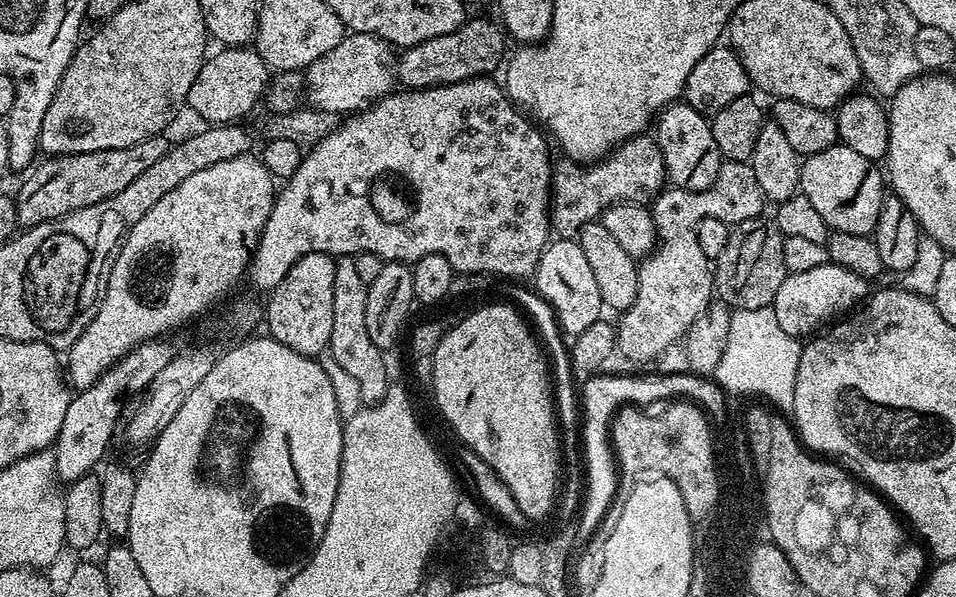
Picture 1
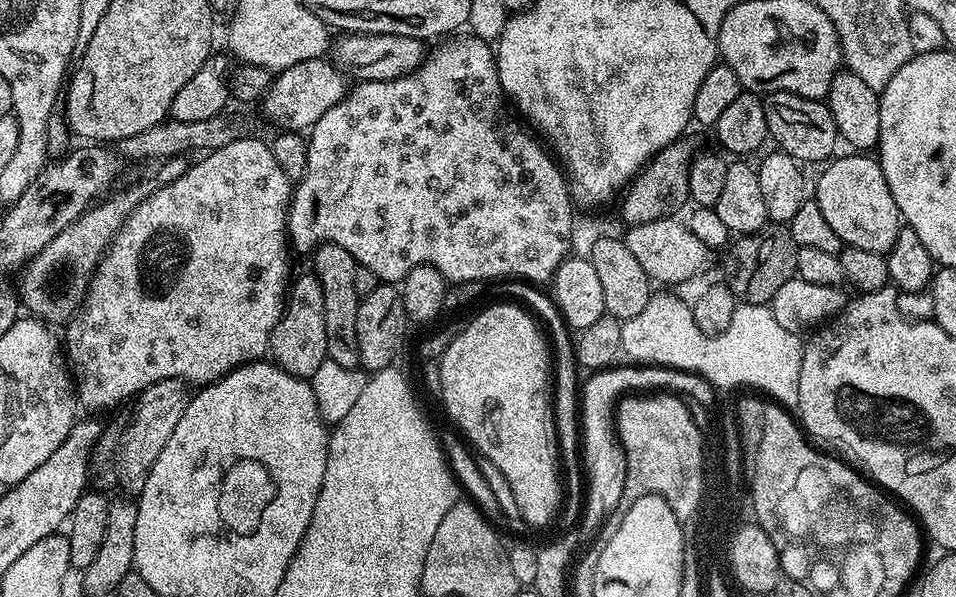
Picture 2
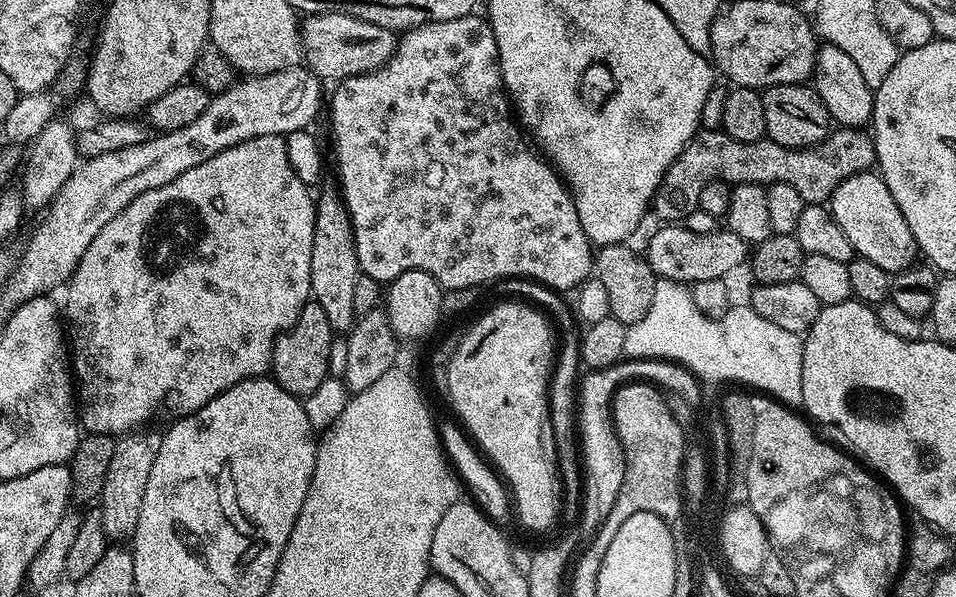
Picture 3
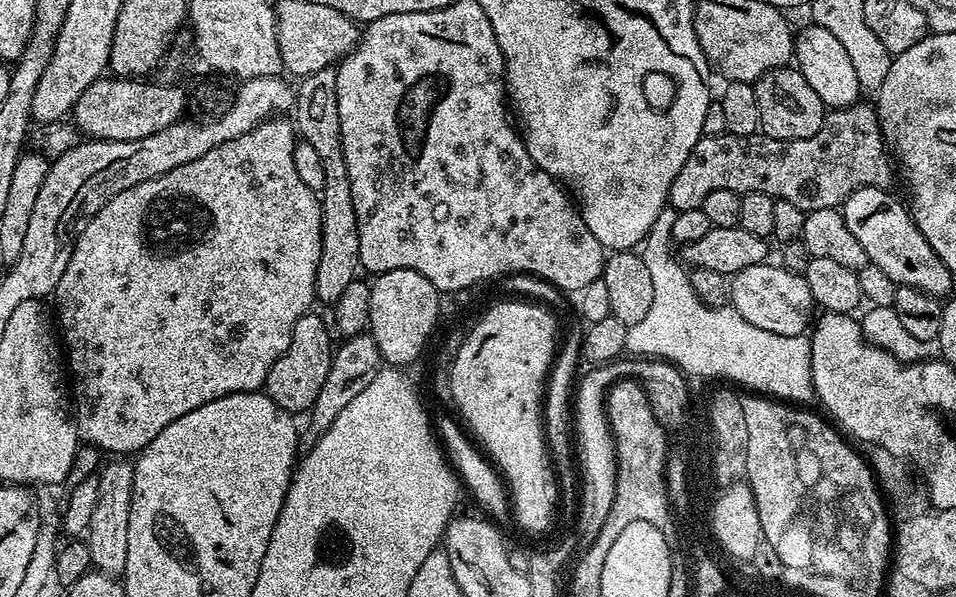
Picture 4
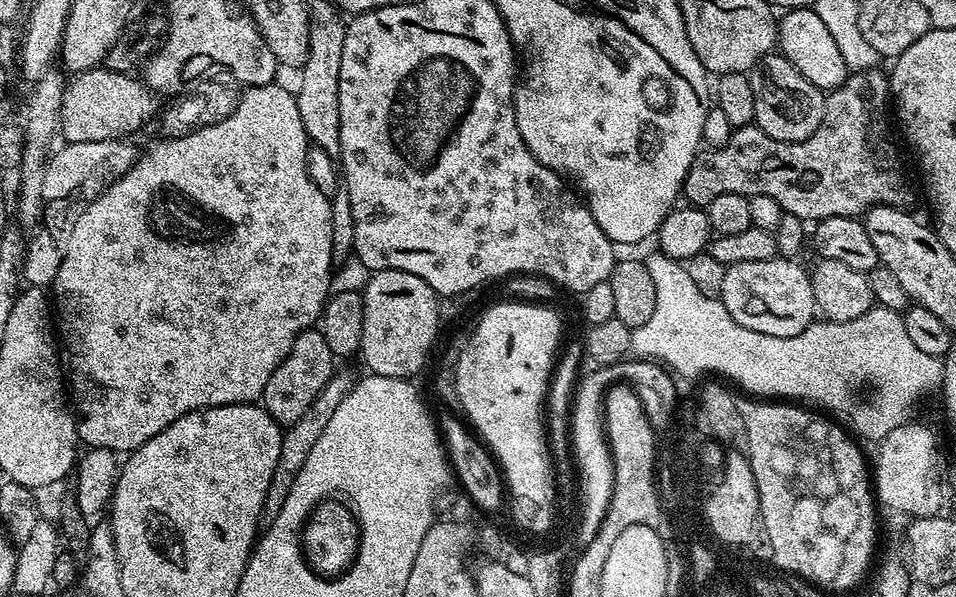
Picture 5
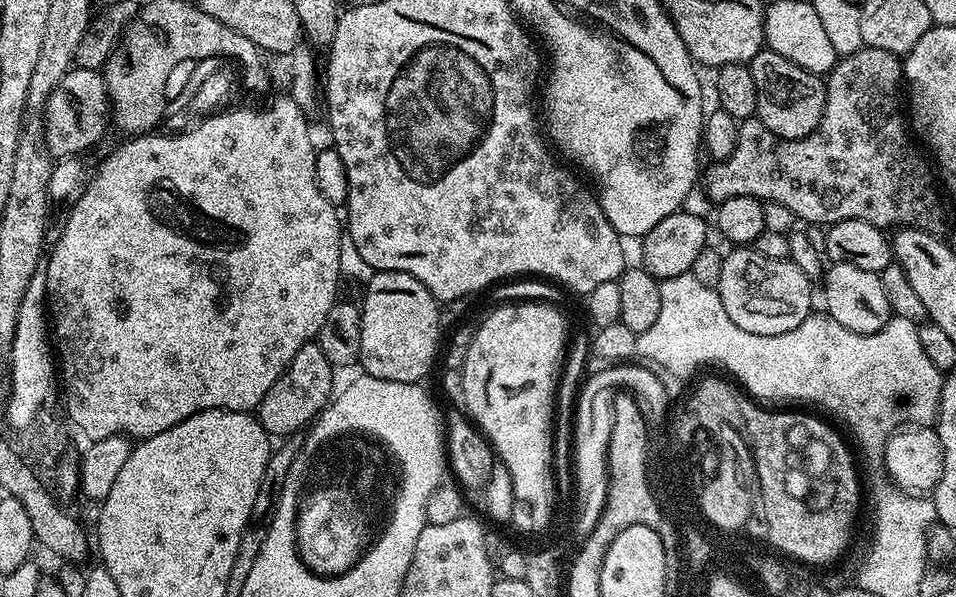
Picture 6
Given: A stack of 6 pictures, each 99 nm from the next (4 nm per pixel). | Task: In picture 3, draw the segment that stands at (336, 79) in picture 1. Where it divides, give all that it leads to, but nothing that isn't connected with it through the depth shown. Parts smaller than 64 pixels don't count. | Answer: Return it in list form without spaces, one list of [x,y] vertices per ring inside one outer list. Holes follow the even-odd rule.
[[[293,66],[265,76],[249,75],[241,80],[244,80],[241,84],[240,81],[233,83],[231,88],[213,95],[202,114],[189,125],[154,134],[151,139],[140,145],[126,146],[125,149],[90,157],[76,167],[70,174],[70,178],[60,187],[60,193],[50,205],[52,213],[48,216],[48,228],[40,228],[33,234],[24,257],[21,260],[19,257],[12,275],[8,278],[8,283],[3,285],[4,304],[8,310],[15,310],[35,296],[51,293],[53,291],[51,288],[56,288],[59,284],[67,285],[76,270],[76,265],[84,257],[86,250],[94,242],[94,238],[123,208],[130,206],[134,198],[146,194],[146,190],[166,186],[166,182],[174,182],[174,178],[214,158],[214,154],[225,152],[228,148],[238,148],[250,140],[258,139],[259,136],[284,138],[289,132],[305,131],[309,127],[308,123],[315,118],[316,111],[320,108],[322,81],[307,67]]]

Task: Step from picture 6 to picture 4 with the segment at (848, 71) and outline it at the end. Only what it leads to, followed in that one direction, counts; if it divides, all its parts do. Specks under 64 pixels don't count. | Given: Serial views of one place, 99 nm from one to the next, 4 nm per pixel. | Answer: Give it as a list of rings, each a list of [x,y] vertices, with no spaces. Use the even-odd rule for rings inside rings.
[[[857,102],[848,108],[834,108],[825,115],[818,134],[801,140],[775,140],[773,136],[757,134],[754,136],[701,136],[694,146],[690,158],[678,170],[678,178],[668,191],[668,204],[677,212],[704,207],[706,194],[713,190],[734,190],[741,194],[757,192],[776,200],[790,202],[798,206],[805,214],[814,210],[840,208],[859,188],[887,189],[892,180],[894,160],[886,147],[886,141],[880,130],[880,118],[871,103]]]

